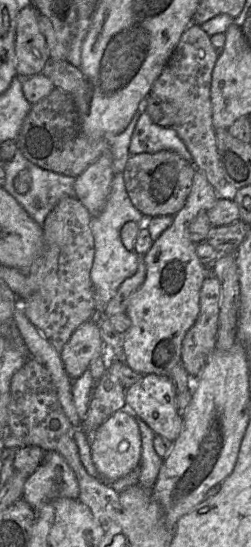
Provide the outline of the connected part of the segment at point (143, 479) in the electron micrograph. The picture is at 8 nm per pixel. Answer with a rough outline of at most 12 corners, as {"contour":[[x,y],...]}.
{"contour":[[127,404],[142,436],[136,484],[152,491],[164,458],[154,448],[155,433]]}

